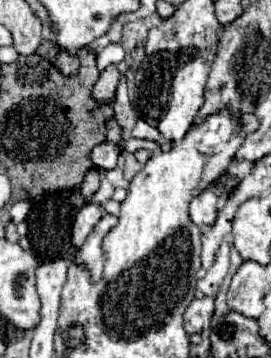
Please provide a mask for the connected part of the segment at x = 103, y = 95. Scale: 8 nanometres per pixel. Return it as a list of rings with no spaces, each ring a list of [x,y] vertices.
[[[115,64],[107,66],[105,72],[99,76],[95,88],[93,88],[93,96],[101,102],[113,102],[115,98],[115,90],[117,90],[117,80],[119,80],[119,70]]]

